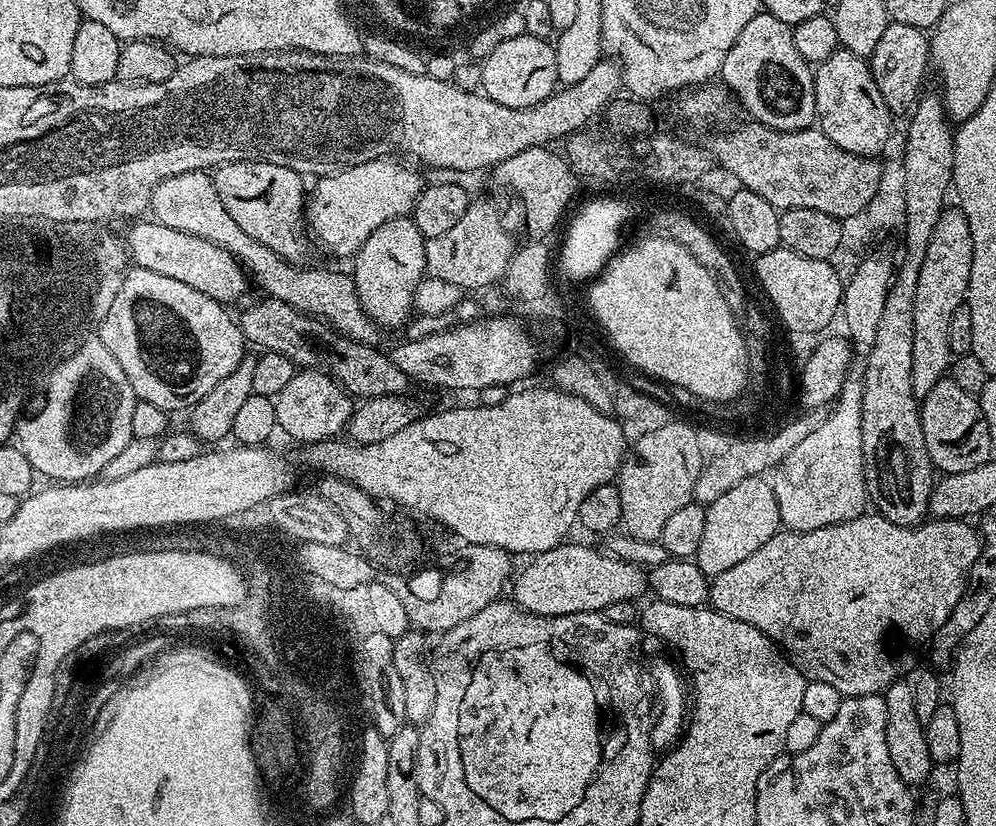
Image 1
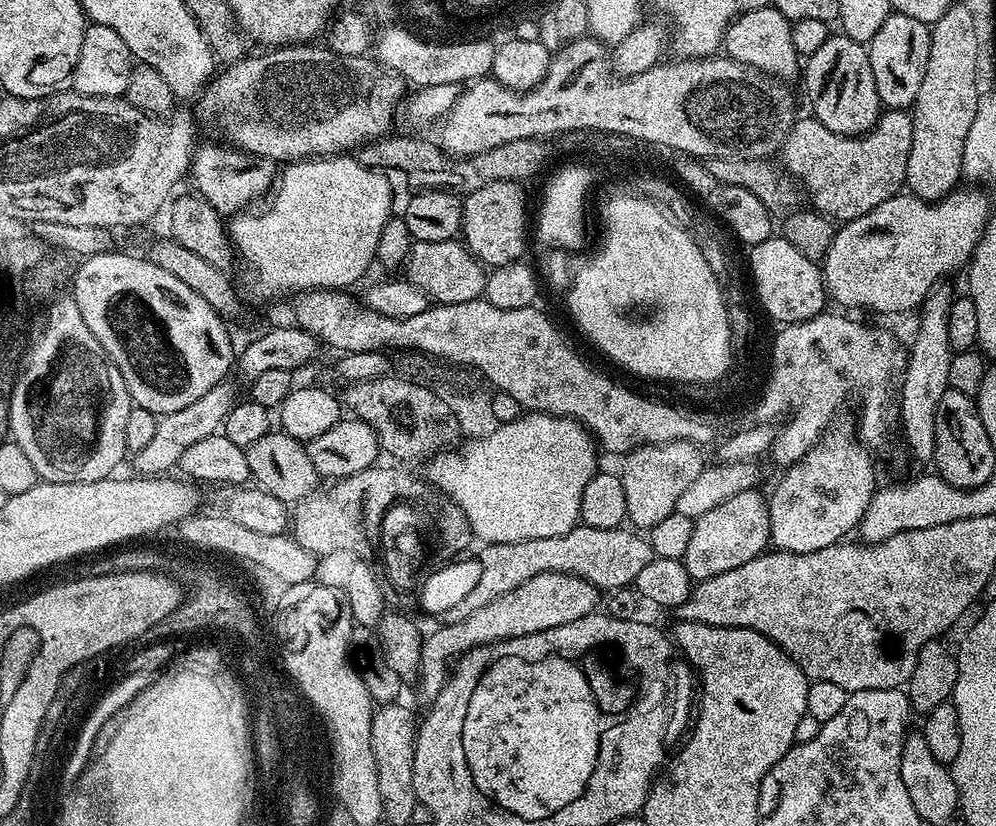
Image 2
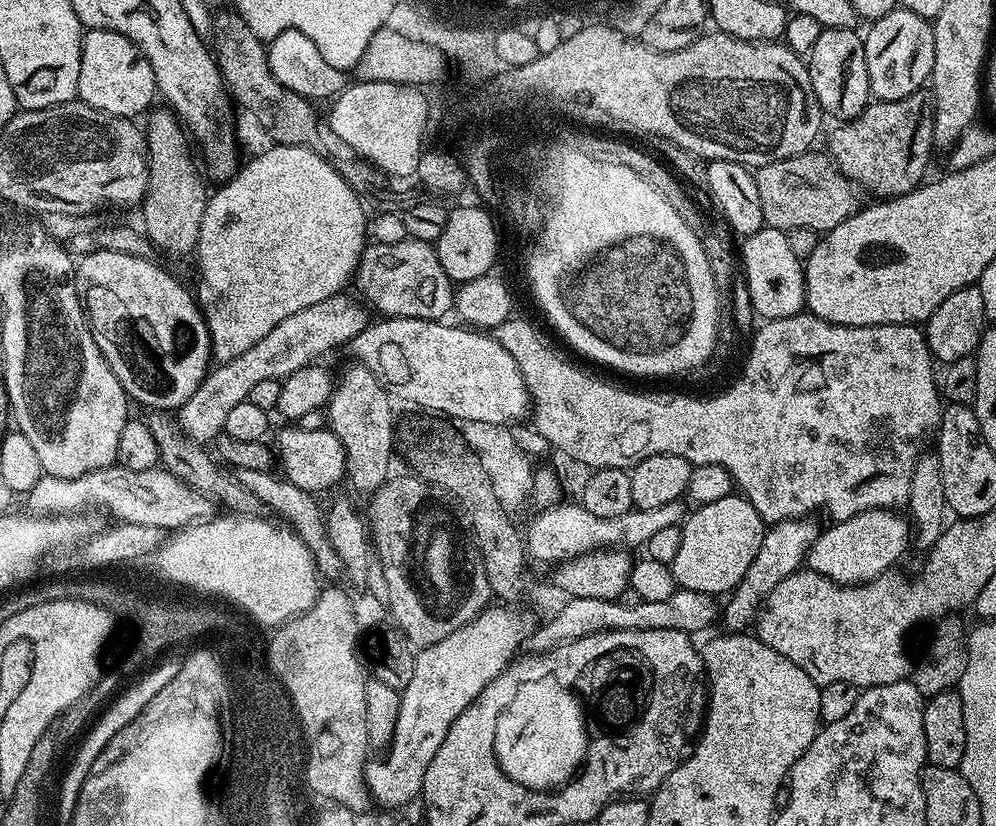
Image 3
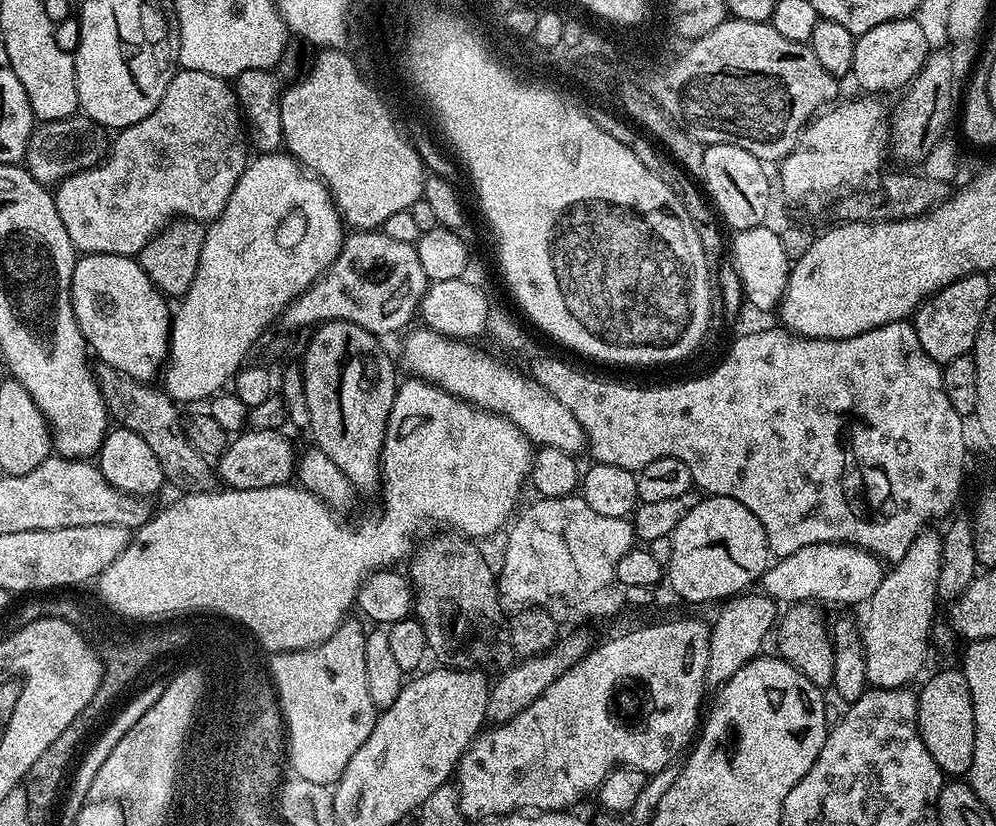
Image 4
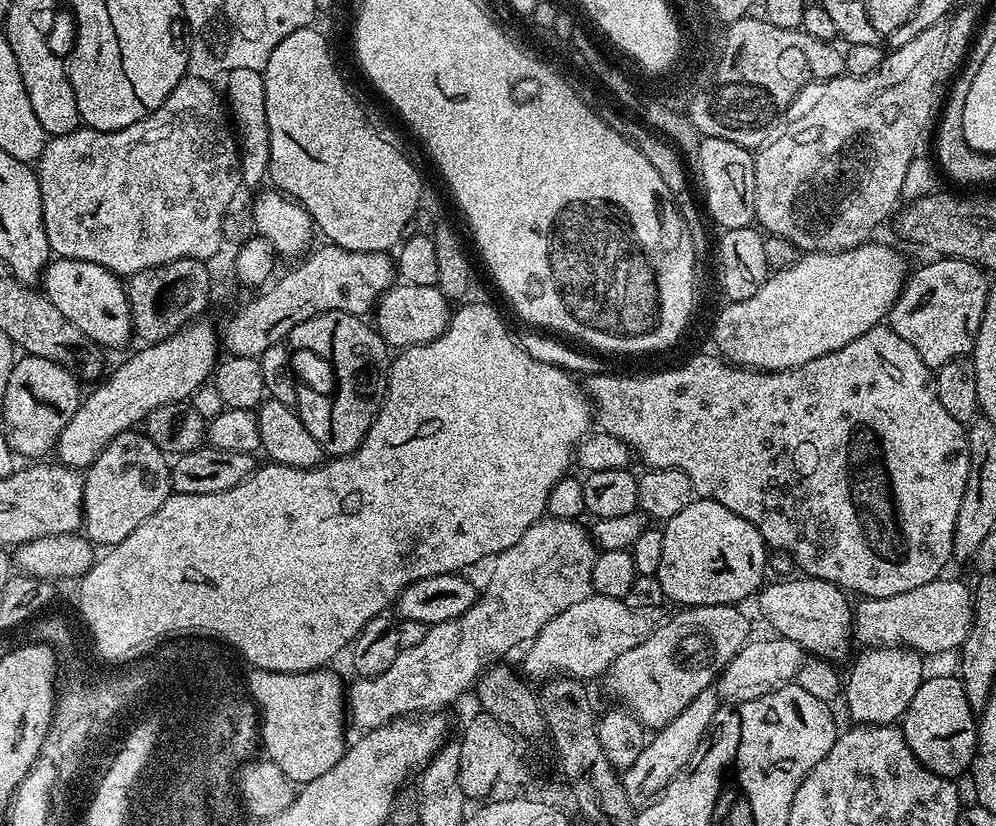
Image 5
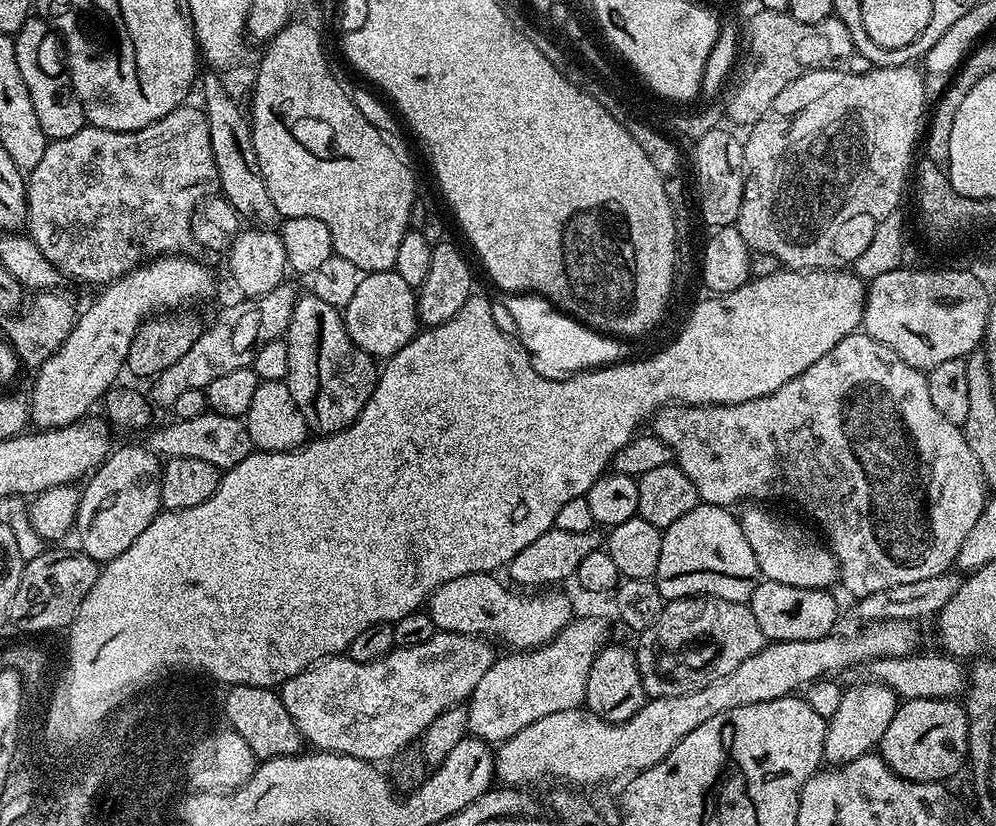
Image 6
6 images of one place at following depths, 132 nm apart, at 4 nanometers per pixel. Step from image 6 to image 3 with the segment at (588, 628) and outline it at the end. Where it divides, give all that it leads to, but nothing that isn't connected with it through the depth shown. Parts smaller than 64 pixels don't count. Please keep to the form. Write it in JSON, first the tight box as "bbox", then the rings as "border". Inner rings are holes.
{"bbox":[806,508,912,584],"border":[[[875,508],[870,511],[859,512],[859,514],[855,515],[854,518],[839,520],[836,523],[827,525],[828,528],[824,531],[824,529],[817,535],[815,542],[812,544],[810,551],[808,551],[808,555],[806,557],[807,567],[816,573],[822,574],[824,577],[830,578],[832,581],[836,581],[839,584],[861,584],[868,580],[875,580],[882,573],[889,571],[892,567],[895,567],[895,564],[907,550],[908,546],[911,547],[912,544],[912,527],[911,523],[907,520],[905,515],[900,516],[901,513],[894,511],[893,509],[883,509],[883,508]]]}

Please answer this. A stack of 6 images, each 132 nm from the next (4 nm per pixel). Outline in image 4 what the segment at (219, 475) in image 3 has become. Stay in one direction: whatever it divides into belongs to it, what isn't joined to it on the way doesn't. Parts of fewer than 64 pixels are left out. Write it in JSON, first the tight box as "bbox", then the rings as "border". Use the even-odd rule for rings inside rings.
{"bbox":[94,363,218,490],"border":[[[97,363],[94,375],[109,417],[119,427],[134,430],[134,434],[140,435],[150,445],[150,450],[154,450],[162,465],[162,474],[169,485],[184,488],[180,490],[212,490],[217,487],[218,480],[210,467],[209,457],[194,450],[184,434],[182,415],[176,409],[179,408],[177,401],[163,387],[130,378],[130,374],[122,374],[122,370],[114,370],[114,366],[109,364]]]}

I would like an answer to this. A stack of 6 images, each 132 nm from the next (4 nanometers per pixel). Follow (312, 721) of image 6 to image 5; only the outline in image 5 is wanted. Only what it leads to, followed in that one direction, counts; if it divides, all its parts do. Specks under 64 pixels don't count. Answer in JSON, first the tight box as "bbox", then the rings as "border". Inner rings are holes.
{"bbox":[346,516,598,730],"border":[[[553,516],[534,522],[534,526],[530,526],[530,530],[526,530],[522,538],[514,542],[514,546],[498,553],[491,561],[492,573],[488,576],[488,585],[482,588],[470,610],[453,620],[431,625],[426,638],[422,638],[418,646],[401,648],[385,672],[357,679],[357,684],[347,689],[346,708],[351,723],[353,720],[360,730],[371,730],[386,726],[391,720],[444,710],[447,704],[454,703],[467,688],[469,691],[479,680],[480,673],[493,661],[504,658],[511,648],[518,647],[523,640],[523,644],[533,641],[552,618],[593,595],[592,575],[598,549],[589,529],[582,525],[580,520],[563,520]]]}

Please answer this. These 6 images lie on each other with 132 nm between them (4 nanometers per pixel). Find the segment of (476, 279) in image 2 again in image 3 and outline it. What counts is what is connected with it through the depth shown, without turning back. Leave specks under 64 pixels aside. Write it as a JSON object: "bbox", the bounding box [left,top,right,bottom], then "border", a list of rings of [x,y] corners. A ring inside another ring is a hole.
{"bbox":[354,238,454,321],"border":[[[409,238],[393,244],[369,243],[360,256],[360,264],[356,267],[354,288],[355,284],[357,290],[361,292],[359,295],[373,309],[376,307],[381,317],[405,316],[406,318],[443,321],[447,317],[444,315],[447,312],[451,313],[454,308],[454,282],[448,277],[446,270],[442,270],[435,247],[426,240]]]}

